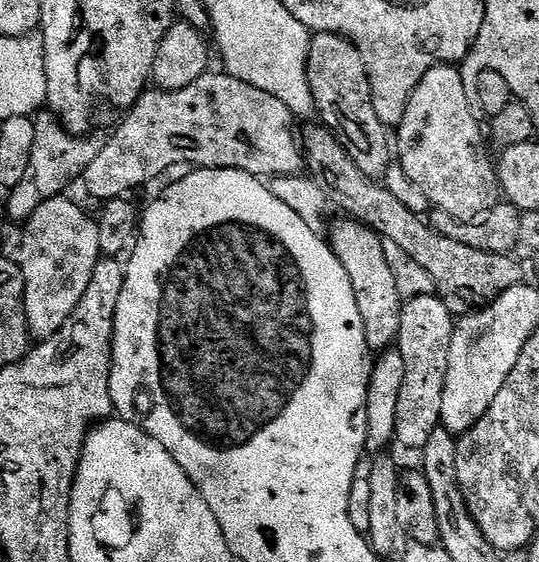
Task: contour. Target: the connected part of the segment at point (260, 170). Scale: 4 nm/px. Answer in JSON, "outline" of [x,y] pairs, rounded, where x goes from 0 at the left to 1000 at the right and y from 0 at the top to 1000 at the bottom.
{"outline":[[[384,130],[369,144],[354,144],[347,158],[323,162],[271,160],[254,176],[249,190],[237,192],[232,214],[217,226],[217,235],[197,246],[191,272],[161,294],[154,313],[158,340],[173,354],[197,358],[237,349],[237,340],[291,319],[312,297],[328,297],[334,290],[358,290],[360,299],[419,297],[479,315],[551,315],[562,304],[562,270],[553,235],[544,233],[547,206],[544,196],[518,173],[458,151],[423,130],[395,133]]]}

